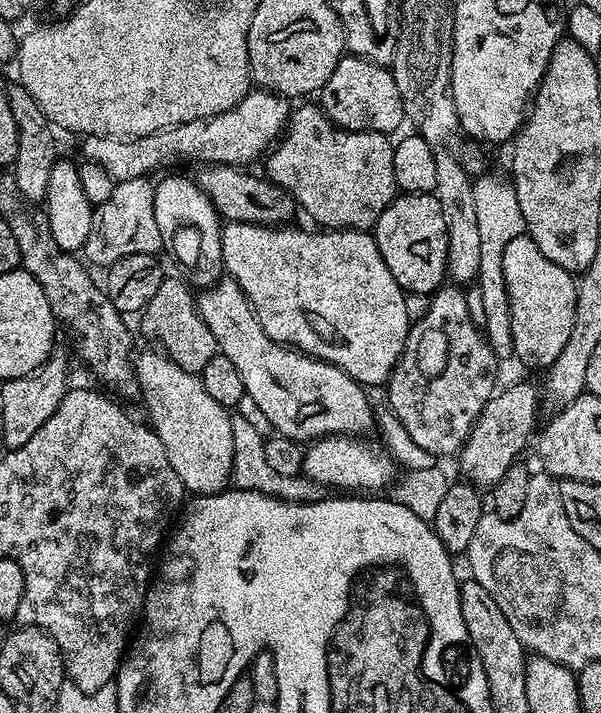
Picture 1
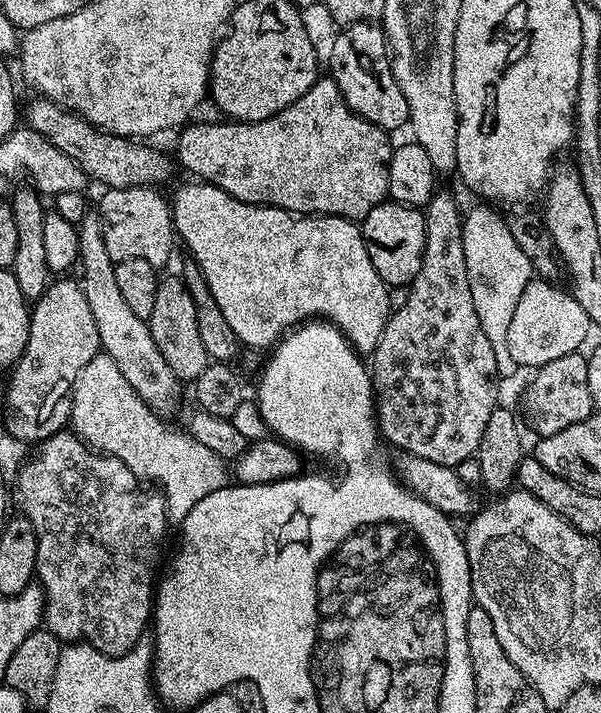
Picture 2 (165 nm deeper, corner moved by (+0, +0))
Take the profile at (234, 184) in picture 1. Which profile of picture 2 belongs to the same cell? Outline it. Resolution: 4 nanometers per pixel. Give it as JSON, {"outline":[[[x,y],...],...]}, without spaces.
{"outline":[[[35,99],[28,104],[27,127],[33,128],[38,134],[54,142],[76,163],[85,177],[93,176],[98,183],[104,184],[105,189],[161,186],[160,184],[166,183],[171,178],[174,160],[169,153],[168,157],[166,153],[151,148],[148,145],[151,143],[127,136],[116,136],[102,128],[95,128],[89,120],[68,111],[61,104],[55,104],[53,100]]]}

